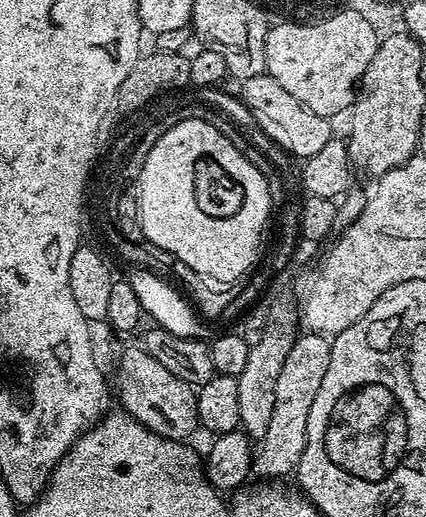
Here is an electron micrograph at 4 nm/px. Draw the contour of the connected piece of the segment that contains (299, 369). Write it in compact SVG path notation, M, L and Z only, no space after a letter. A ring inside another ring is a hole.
M304 332L297 337L290 348L290 356L286 356L286 364L282 364L282 372L278 376L278 385L274 387L274 412L270 415L270 428L266 428L266 436L259 439L260 455L250 462L250 470L260 480L280 480L283 474L291 475L296 465L302 460L302 452L308 439L308 421L310 408L314 404L314 396L318 396L318 388L322 388L322 380L326 376L326 368L330 368L331 341L325 335L315 332Z

